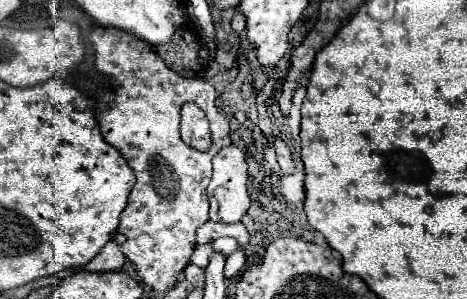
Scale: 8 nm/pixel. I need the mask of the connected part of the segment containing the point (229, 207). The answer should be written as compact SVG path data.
M230 145L218 151L212 159L214 177L208 185L210 202L209 219L222 223L236 223L250 207L246 193L248 183L248 165L246 155Z

